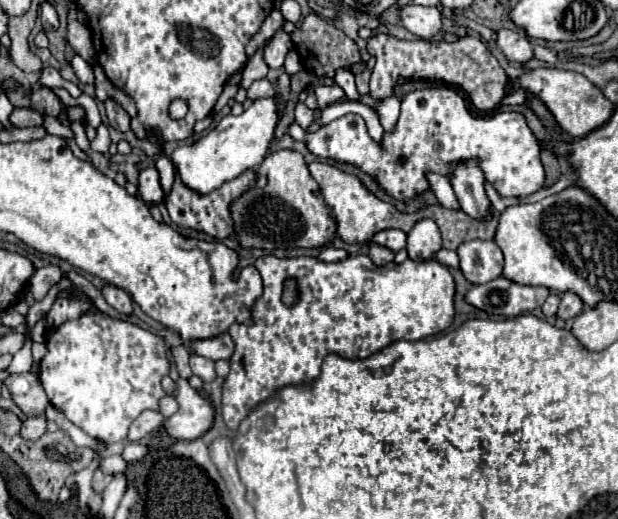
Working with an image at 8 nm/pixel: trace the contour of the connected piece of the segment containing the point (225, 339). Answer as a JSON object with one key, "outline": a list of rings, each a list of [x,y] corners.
{"outline":[[[220,333],[218,337],[210,337],[210,339],[202,339],[202,341],[188,341],[188,347],[196,355],[202,355],[212,361],[230,359],[230,355],[234,351],[234,343],[228,333]]]}

